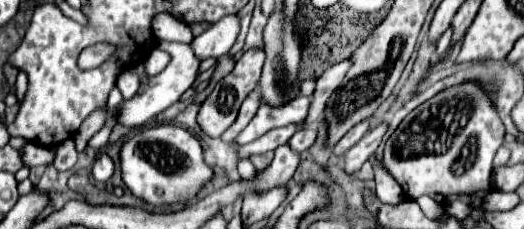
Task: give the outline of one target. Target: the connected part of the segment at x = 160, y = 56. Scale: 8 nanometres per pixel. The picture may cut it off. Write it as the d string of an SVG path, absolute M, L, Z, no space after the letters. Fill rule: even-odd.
M156 47L156 49L150 53L150 57L146 59L144 71L146 71L146 75L155 76L162 72L168 63L170 63L170 55Z

